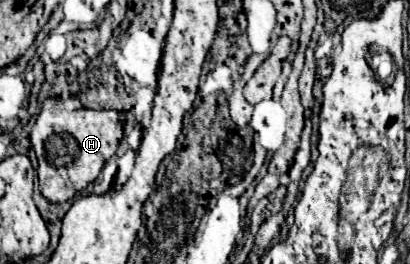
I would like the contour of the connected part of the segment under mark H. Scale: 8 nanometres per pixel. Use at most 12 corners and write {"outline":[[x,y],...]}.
{"outline":[[46,99],[30,131],[42,195],[72,199],[116,153],[116,111]]}

